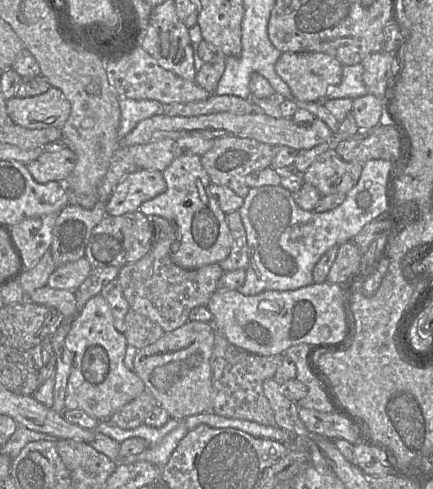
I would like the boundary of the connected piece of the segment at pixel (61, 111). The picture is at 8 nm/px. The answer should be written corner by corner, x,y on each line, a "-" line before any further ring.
50,87
37,96
8,99
6,112
15,124
27,129
62,128
71,105
59,89

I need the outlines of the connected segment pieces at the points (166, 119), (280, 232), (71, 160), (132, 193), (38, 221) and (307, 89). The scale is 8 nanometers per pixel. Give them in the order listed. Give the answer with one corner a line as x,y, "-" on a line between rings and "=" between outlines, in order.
219,112
200,116
167,116
154,115
140,121
127,135
119,139
121,147
135,144
148,144
164,138
180,138
201,136
216,139
223,136
250,138
271,146
289,146
297,151
310,149
323,143
334,143
335,134
319,118
316,118
308,127
300,126
291,118
274,118
264,113
233,114
=
376,159
365,162
358,182
348,191
343,203
322,213
301,209
292,198
292,193
281,185
250,188
238,210
246,231
249,257
245,269
245,283
238,291
243,295
252,296
267,290
296,290
312,284
312,270
328,249
351,241
367,223
392,210
388,201
388,186
395,170
396,167
388,160
=
67,147
54,152
45,152
26,167
39,184
50,181
64,183
71,175
77,162
76,154
=
139,169
128,174
115,187
106,204
107,216
119,216
138,211
141,204
166,191
160,171
=
47,214
39,217
27,218
20,223
11,226
12,237
21,252
23,263
26,269
35,267
43,255
50,251
53,239
53,229
57,217
58,214
=
284,52
275,71
290,88
293,99
312,102
341,82
343,65
323,52

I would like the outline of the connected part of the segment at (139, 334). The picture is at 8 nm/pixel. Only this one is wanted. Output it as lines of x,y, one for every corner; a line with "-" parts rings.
129,309
125,317
125,331
127,343
142,349
158,341
165,331
154,321

